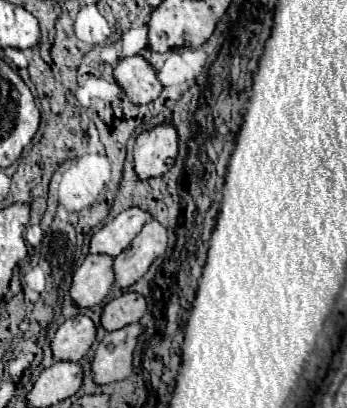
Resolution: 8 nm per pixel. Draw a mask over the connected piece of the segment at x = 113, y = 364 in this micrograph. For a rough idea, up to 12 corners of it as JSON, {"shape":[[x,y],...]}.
{"shape":[[143,324],[107,332],[91,364],[97,384],[133,372]]}

